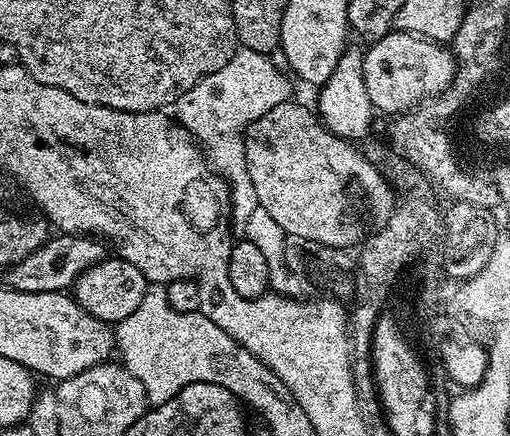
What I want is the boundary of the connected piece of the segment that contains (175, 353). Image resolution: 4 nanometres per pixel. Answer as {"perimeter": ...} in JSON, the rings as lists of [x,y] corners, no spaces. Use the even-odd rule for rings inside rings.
{"perimeter":[[[161,284],[146,285],[143,304],[139,304],[139,308],[135,308],[135,312],[127,316],[127,320],[116,323],[115,326],[116,353],[121,353],[120,361],[129,369],[131,376],[135,376],[139,384],[143,384],[145,401],[150,407],[171,400],[171,396],[187,388],[187,384],[211,384],[211,378],[226,374],[230,341],[227,340],[227,332],[223,332],[223,328],[219,328],[219,324],[215,324],[207,315],[200,312],[179,312],[171,308],[165,286]]]}

